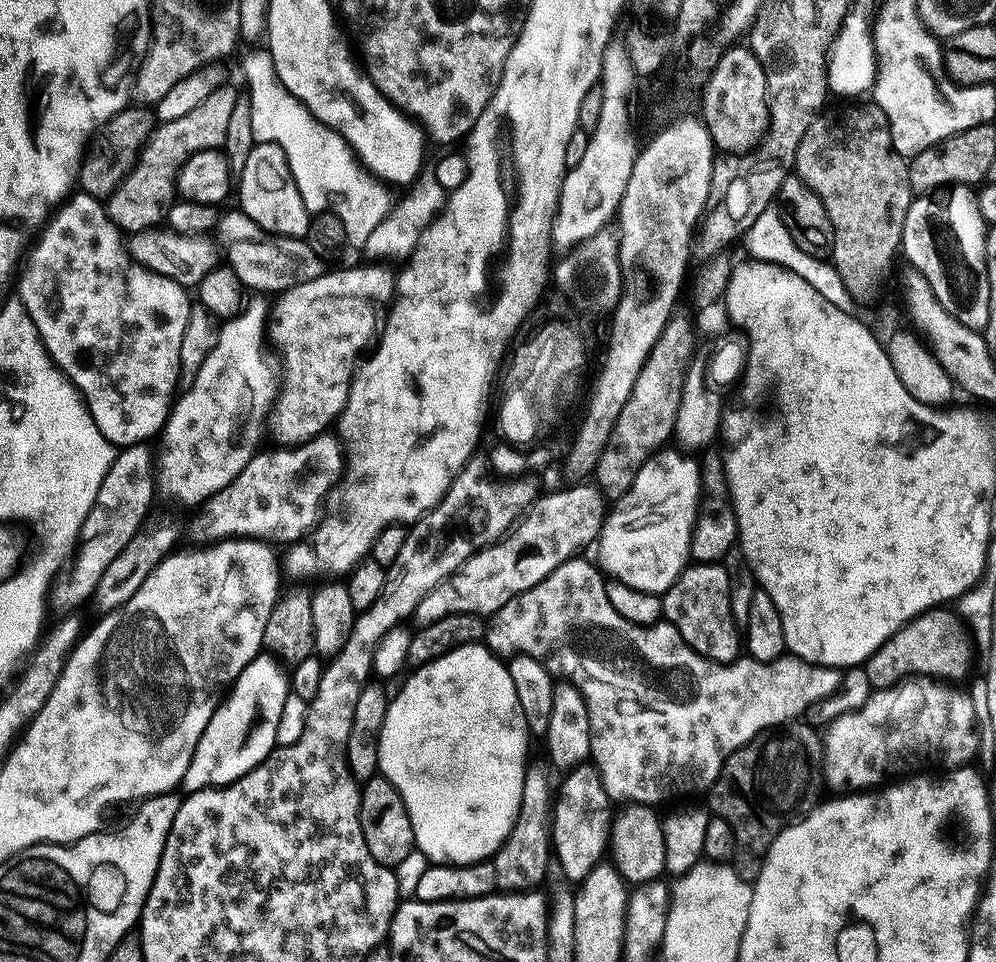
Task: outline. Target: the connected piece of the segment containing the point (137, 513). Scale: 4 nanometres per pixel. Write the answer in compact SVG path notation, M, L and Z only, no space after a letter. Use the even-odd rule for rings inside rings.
M147 443L121 447L110 470L106 470L106 478L102 478L102 486L98 486L96 504L84 519L76 551L70 560L72 569L65 571L50 589L50 608L60 612L56 614L72 614L87 600L89 603L95 597L102 574L106 574L106 566L110 566L110 562L122 554L130 538L141 531L143 524L140 523L152 504L152 492L154 496L154 456L148 453L148 447Z

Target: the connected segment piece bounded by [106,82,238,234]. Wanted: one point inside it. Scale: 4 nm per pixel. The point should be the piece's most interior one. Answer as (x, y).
(135, 204)

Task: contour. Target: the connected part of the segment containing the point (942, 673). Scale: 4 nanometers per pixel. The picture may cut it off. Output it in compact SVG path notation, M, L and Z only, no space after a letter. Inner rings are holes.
M937 606L921 611L909 624L902 625L897 632L870 658L862 667L866 670L866 678L870 678L873 689L895 688L901 680L931 675L938 678L954 678L964 676L972 664L972 644L968 641L965 621L961 620L951 607Z

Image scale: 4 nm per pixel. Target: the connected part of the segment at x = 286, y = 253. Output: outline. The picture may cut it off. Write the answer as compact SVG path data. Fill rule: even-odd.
M271 234L260 239L264 240L242 240L230 248L228 266L238 274L245 289L254 290L256 292L253 293L256 294L272 296L324 275L325 261L315 254L305 239Z

